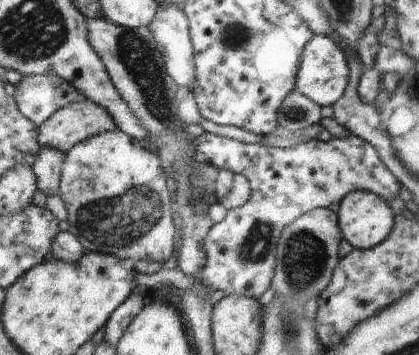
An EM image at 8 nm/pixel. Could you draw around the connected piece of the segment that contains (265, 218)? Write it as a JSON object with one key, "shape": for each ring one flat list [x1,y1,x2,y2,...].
{"shape":[[203,132,192,142,205,161,219,170,244,175,249,180,251,188,249,199,243,205,231,208,221,222,213,223,202,239,205,263,200,273,200,283,209,293,223,291,226,296,237,294,259,300,259,297,271,287,276,266,276,247,284,227,317,208,327,208,337,214,341,200,352,191,373,192,390,203,398,195,401,186,400,181,381,161,374,145,351,133,347,139,334,137,331,141,324,142,313,138,308,142,299,142,292,148,246,144,207,132]]}

